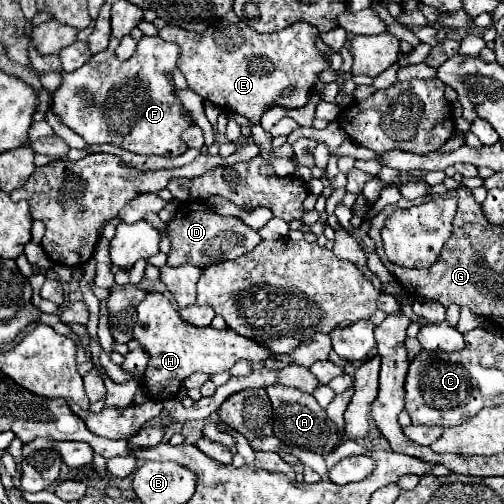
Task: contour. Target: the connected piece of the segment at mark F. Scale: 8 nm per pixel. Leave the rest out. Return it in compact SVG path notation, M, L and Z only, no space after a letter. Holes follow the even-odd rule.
M144 35L138 41L136 53L126 61L120 61L110 51L102 51L90 57L80 69L62 73L62 85L52 97L52 111L66 127L76 131L86 145L110 143L138 155L182 155L188 145L180 135L190 123L182 117L184 107L176 95L174 83L170 81L178 57L178 45L168 43L158 35ZM80 89L94 93L94 103L80 99Z

